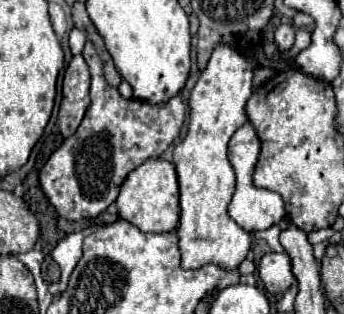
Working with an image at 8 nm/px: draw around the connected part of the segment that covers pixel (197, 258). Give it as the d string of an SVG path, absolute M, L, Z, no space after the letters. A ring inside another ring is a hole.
M218 44L190 94L188 134L174 148L174 166L180 188L180 220L176 234L182 254L182 270L196 270L204 264L236 270L250 250L250 234L242 230L226 210L236 184L226 146L232 134L248 120L246 102L252 96L252 76L260 62L262 52L244 56L226 44Z

